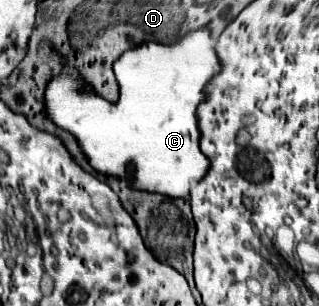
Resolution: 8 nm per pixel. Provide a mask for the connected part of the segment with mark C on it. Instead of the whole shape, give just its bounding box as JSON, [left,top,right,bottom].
[45,29,219,199]

